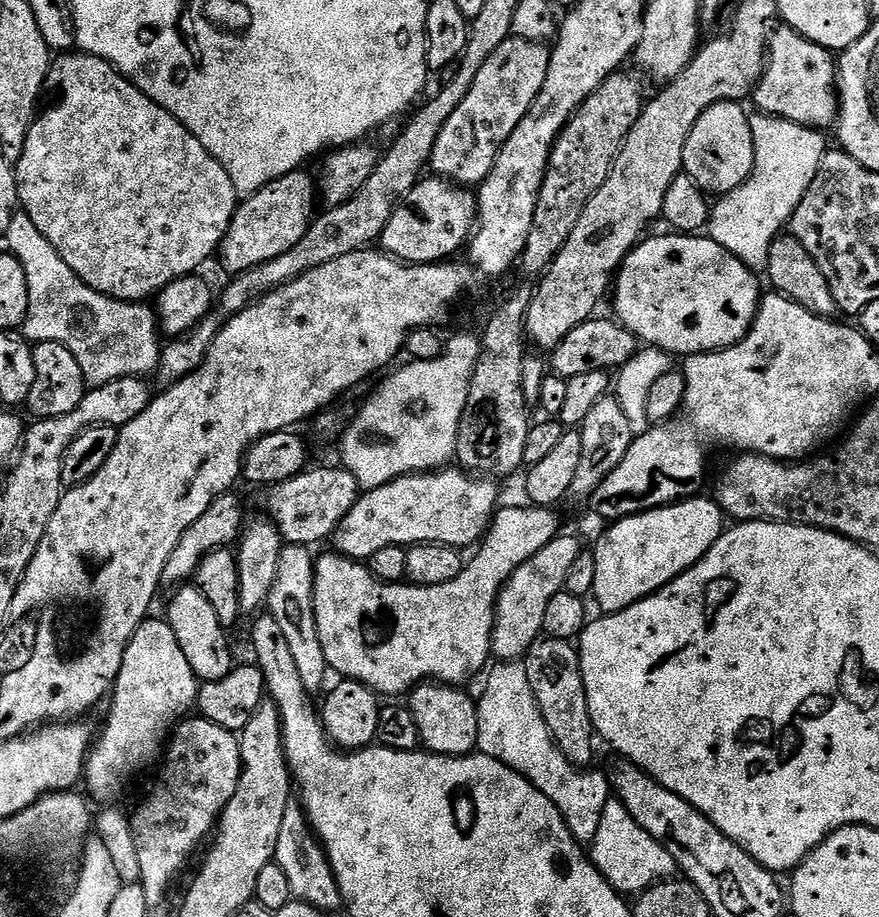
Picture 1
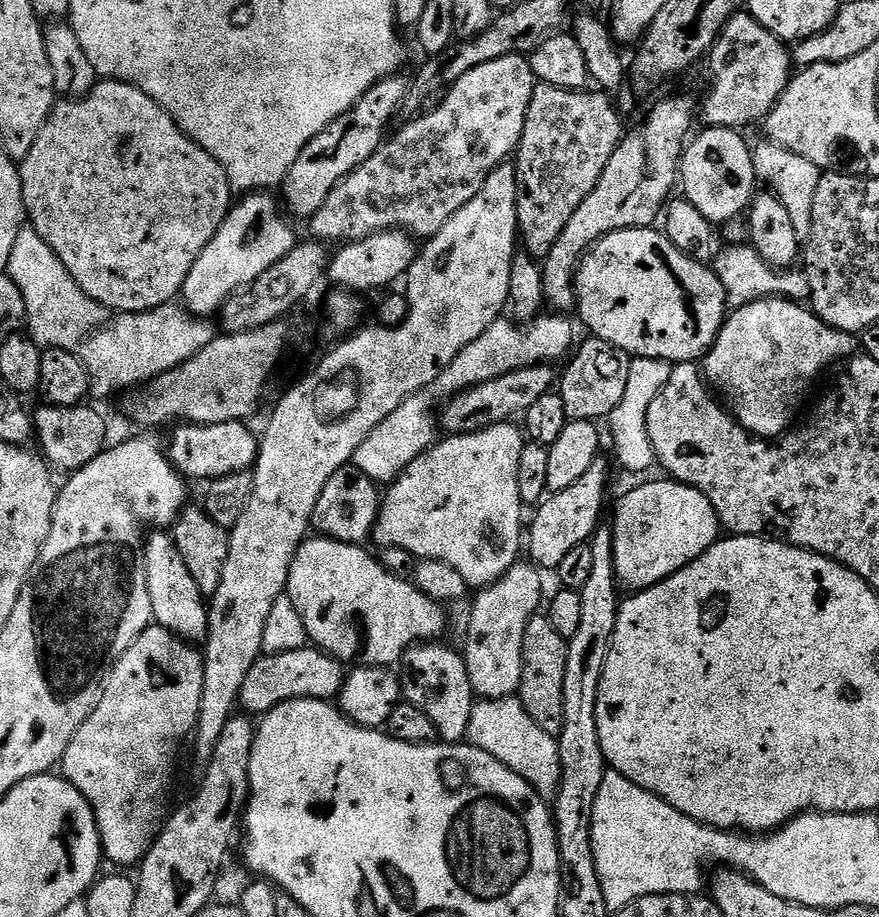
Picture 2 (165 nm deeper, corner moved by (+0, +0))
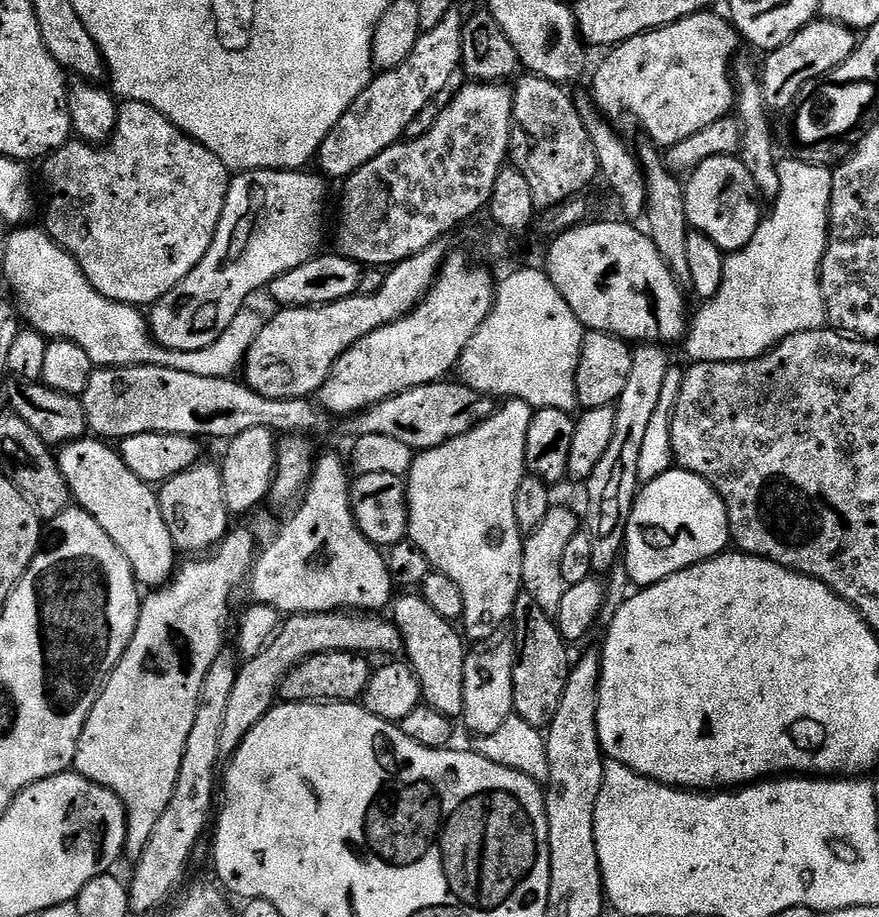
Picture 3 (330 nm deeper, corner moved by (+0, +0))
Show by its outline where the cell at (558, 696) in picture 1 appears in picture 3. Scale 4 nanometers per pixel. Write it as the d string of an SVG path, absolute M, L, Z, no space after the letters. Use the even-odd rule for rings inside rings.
M521 591L512 611L511 623L516 624L514 635L514 712L522 717L530 726L547 730L550 722L554 722L554 714L558 714L558 705L562 702L562 690L566 690L566 682L570 671L568 660L569 645L556 628L553 617L545 614L542 606L530 598L530 594Z

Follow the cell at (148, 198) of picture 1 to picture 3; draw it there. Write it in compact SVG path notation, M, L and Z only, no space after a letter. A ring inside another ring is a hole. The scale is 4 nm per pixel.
M137 100L121 103L119 110L116 129L107 144L93 146L83 142L69 142L57 152L49 154L43 161L44 184L48 187L48 209L44 212L42 227L59 248L69 252L74 262L78 262L82 274L86 274L90 286L94 286L98 294L119 304L151 306L157 304L166 294L170 294L170 290L174 290L174 286L178 286L178 282L182 282L182 278L186 278L190 270L198 266L198 262L202 261L206 250L210 248L210 242L214 241L215 230L218 229L218 222L222 218L222 210L226 206L230 169L214 154L210 154L206 146L202 146L197 140L190 139L185 132L178 130L178 126L171 124L158 110Z

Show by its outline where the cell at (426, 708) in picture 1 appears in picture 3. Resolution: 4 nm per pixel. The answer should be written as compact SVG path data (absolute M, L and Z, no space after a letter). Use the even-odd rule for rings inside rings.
M400 594L393 599L390 605L390 616L394 621L396 628L400 631L400 637L404 643L402 652L408 663L418 674L418 682L422 686L423 703L429 704L438 714L446 714L453 718L463 717L464 714L464 671L466 670L466 658L469 649L466 645L465 637L461 629L455 623L442 614L438 614L430 605L426 603L418 594Z

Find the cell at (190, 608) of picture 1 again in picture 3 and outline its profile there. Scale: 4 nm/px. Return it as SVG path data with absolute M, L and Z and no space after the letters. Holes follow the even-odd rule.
M85 438L63 445L58 459L73 501L85 508L94 522L114 538L114 546L126 554L137 584L155 590L169 583L178 567L178 549L170 538L170 530L166 530L157 489L130 471L119 451L99 438Z

